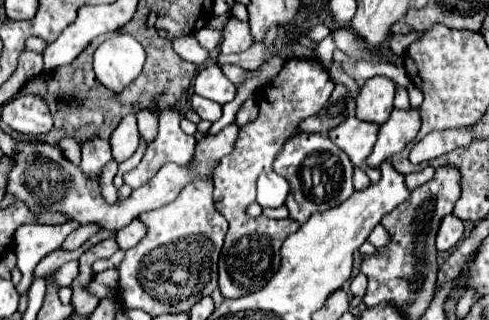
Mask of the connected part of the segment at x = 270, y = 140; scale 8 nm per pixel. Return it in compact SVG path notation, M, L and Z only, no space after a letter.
M315 59L285 61L281 73L263 87L259 101L259 115L255 121L243 125L235 139L233 151L225 155L213 171L215 191L213 201L217 211L229 221L229 231L219 259L219 291L225 299L237 299L263 289L271 275L279 271L281 245L285 237L299 229L295 219L267 219L249 217L247 207L255 201L255 181L261 173L269 173L271 165L283 147L283 143L293 135L299 121L315 115L323 109L335 83L331 81L327 69Z

